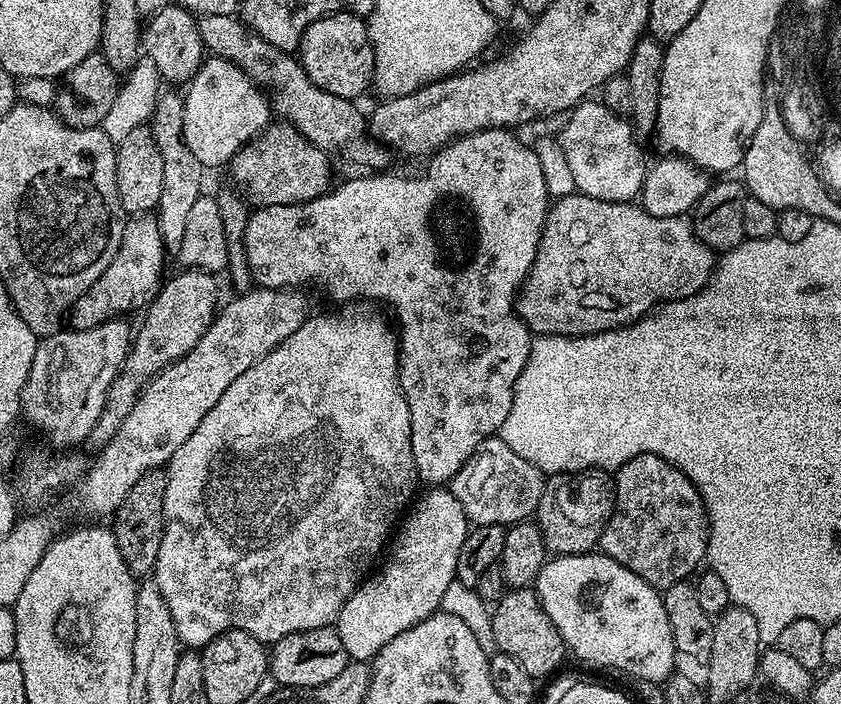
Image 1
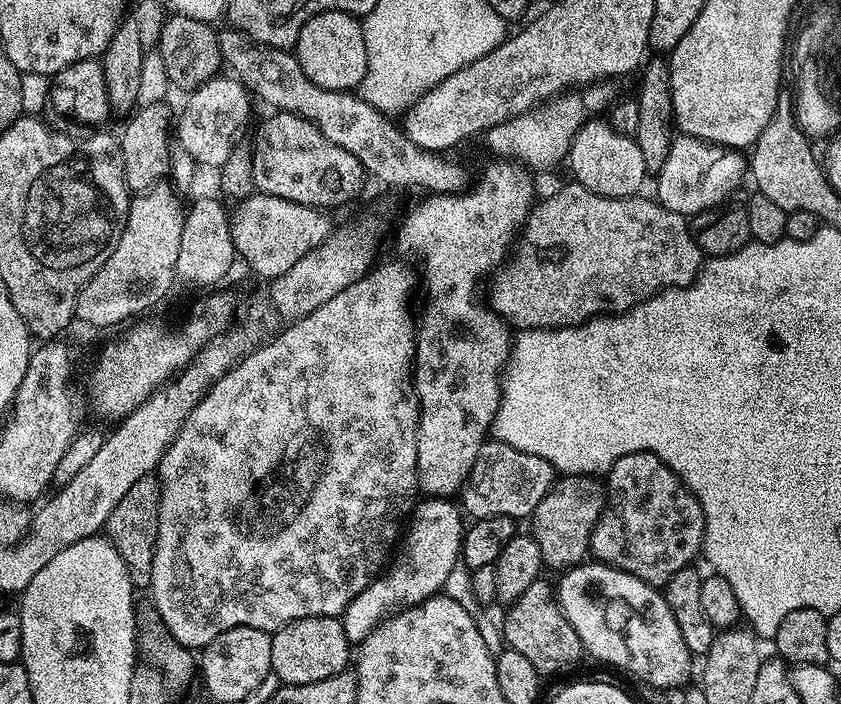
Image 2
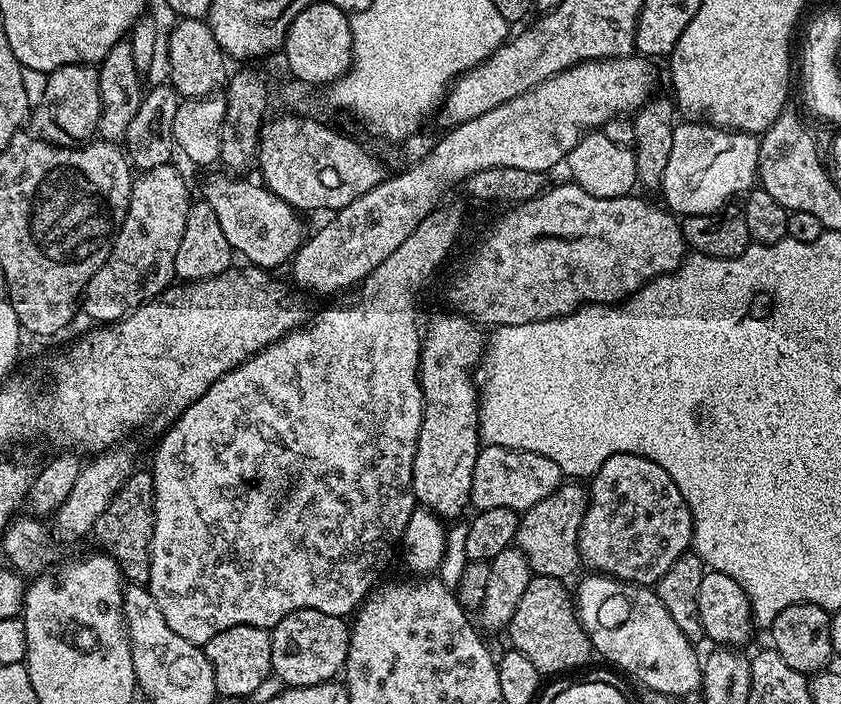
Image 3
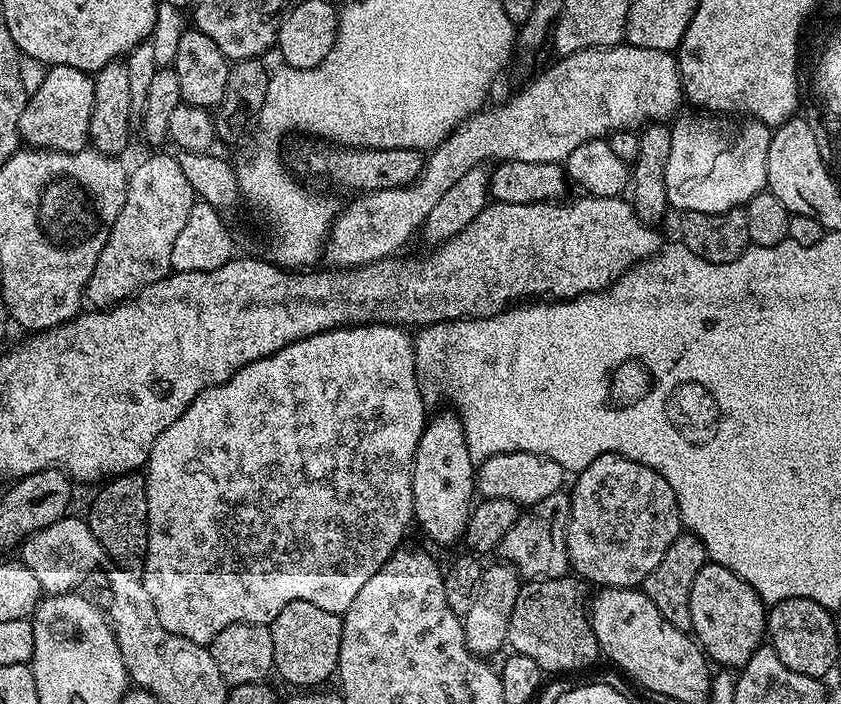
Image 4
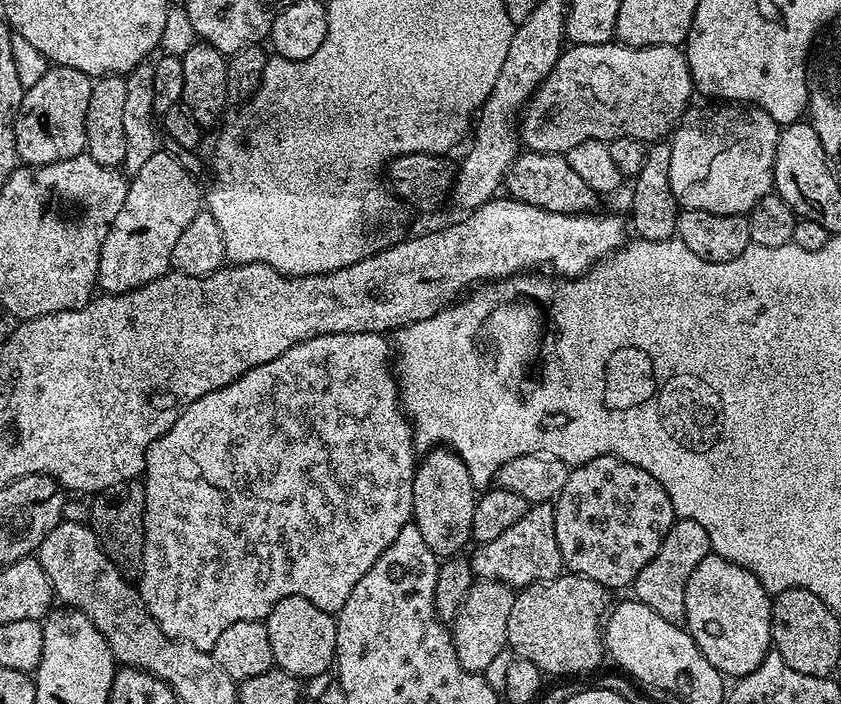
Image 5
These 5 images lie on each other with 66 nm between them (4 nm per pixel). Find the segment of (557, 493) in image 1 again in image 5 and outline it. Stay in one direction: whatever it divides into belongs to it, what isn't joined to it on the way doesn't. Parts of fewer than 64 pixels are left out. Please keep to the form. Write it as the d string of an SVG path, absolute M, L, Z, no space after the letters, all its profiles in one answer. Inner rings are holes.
M551 503L533 504L510 530L505 530L494 542L479 545L470 556L473 577L497 580L513 590L542 584L565 571L564 559L558 550L558 534L554 534L555 507Z

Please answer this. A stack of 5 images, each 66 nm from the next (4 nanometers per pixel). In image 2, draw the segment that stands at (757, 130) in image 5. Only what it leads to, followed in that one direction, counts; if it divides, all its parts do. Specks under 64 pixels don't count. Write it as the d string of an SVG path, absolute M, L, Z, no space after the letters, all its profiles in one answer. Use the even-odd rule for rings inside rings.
M677 135L672 141L670 150L666 154L666 162L661 166L656 180L655 199L672 212L691 218L698 212L705 212L707 208L723 205L729 199L728 195L740 184L740 179L746 176L746 156L743 151L735 148L722 148L718 144L706 144L693 136Z

